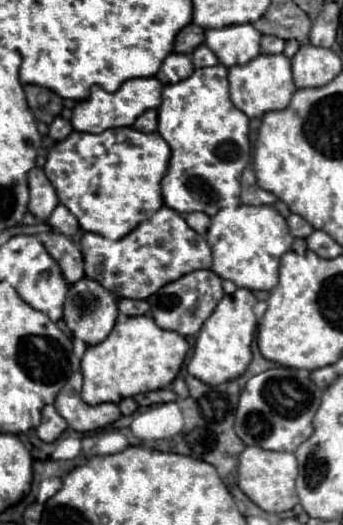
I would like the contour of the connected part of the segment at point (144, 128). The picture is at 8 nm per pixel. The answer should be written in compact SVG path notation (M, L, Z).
M146 110L146 112L134 122L132 128L140 130L140 132L154 132L156 126L158 126L156 120L158 120L158 112L156 112L156 110Z

